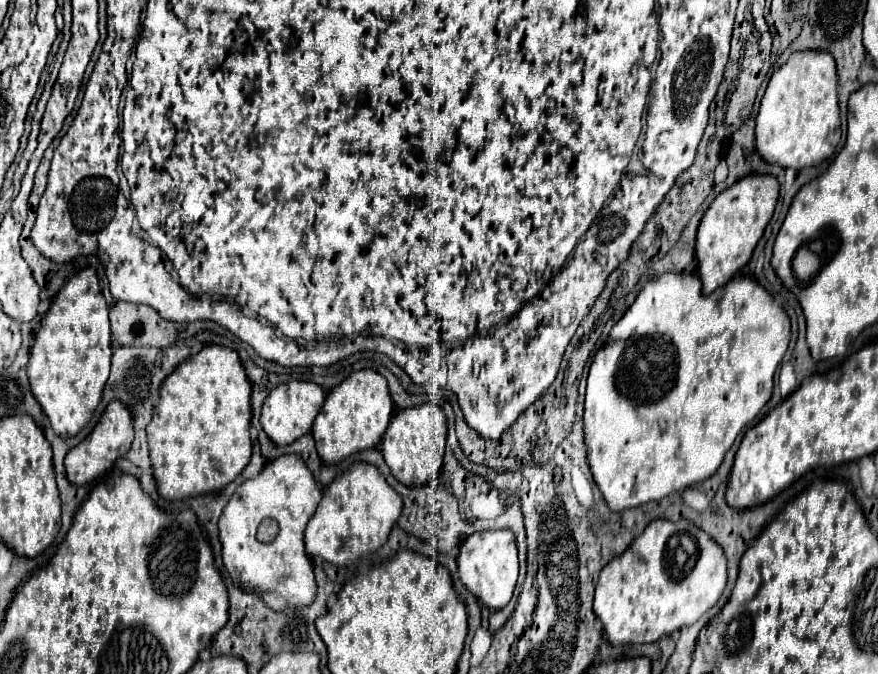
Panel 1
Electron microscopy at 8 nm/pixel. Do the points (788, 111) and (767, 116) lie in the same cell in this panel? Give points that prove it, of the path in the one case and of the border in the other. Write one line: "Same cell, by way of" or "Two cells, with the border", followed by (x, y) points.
Same cell, by way of (777, 115)

